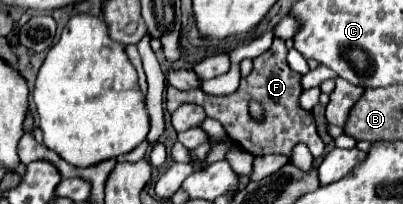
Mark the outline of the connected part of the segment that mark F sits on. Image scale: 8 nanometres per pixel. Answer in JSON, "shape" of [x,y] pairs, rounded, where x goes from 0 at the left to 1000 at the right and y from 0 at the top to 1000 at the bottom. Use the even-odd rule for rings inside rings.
{"shape":[[[680,196],[675,235],[665,255],[655,255],[650,275],[640,275],[630,294],[630,333],[625,353],[596,392],[596,422],[581,461],[566,471],[516,471],[501,441],[437,441],[427,422],[412,431],[412,529],[417,549],[432,549],[442,520],[452,510],[491,510],[506,539],[516,539],[516,578],[541,588],[561,657],[610,745],[640,765],[640,755],[705,755],[705,765],[725,765],[725,735],[734,706],[759,706],[769,755],[779,775],[804,755],[804,696],[794,686],[789,647],[784,647],[784,608],[769,549],[754,549],[739,520],[739,480],[749,461],[744,431],[744,363],[725,353],[715,333],[710,304],[710,225],[705,196]],[[635,480],[660,549],[660,578],[650,598],[630,598],[615,559],[615,500]]]}

